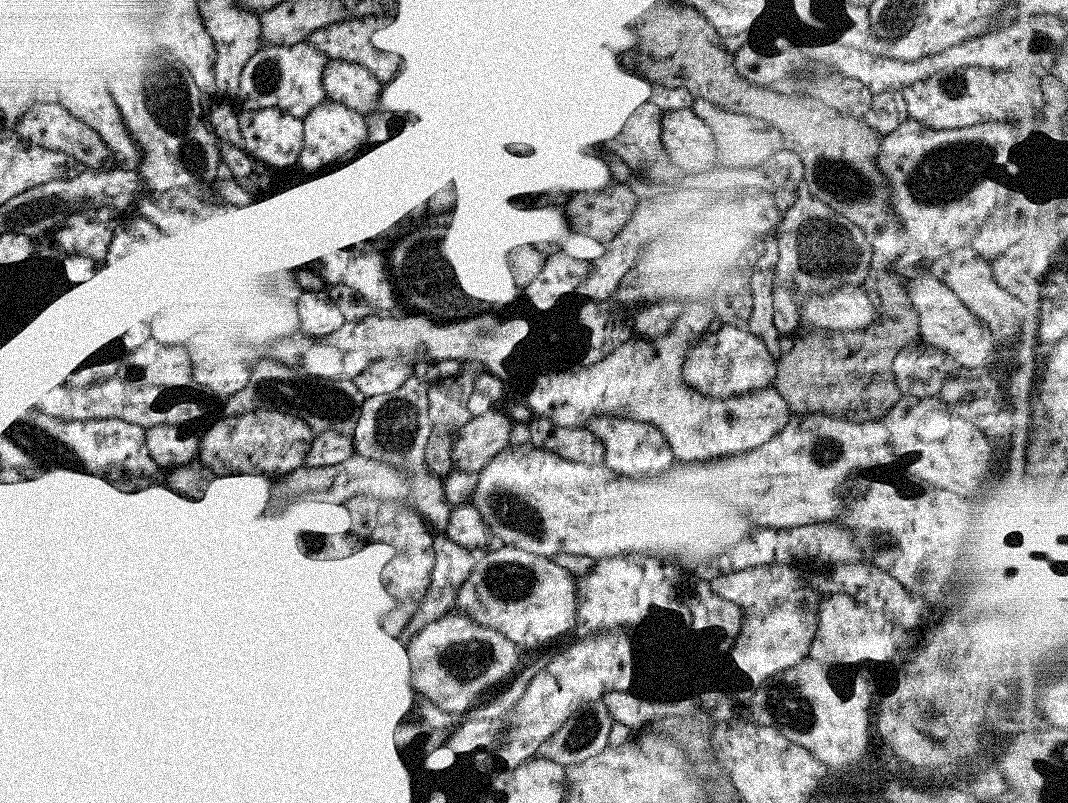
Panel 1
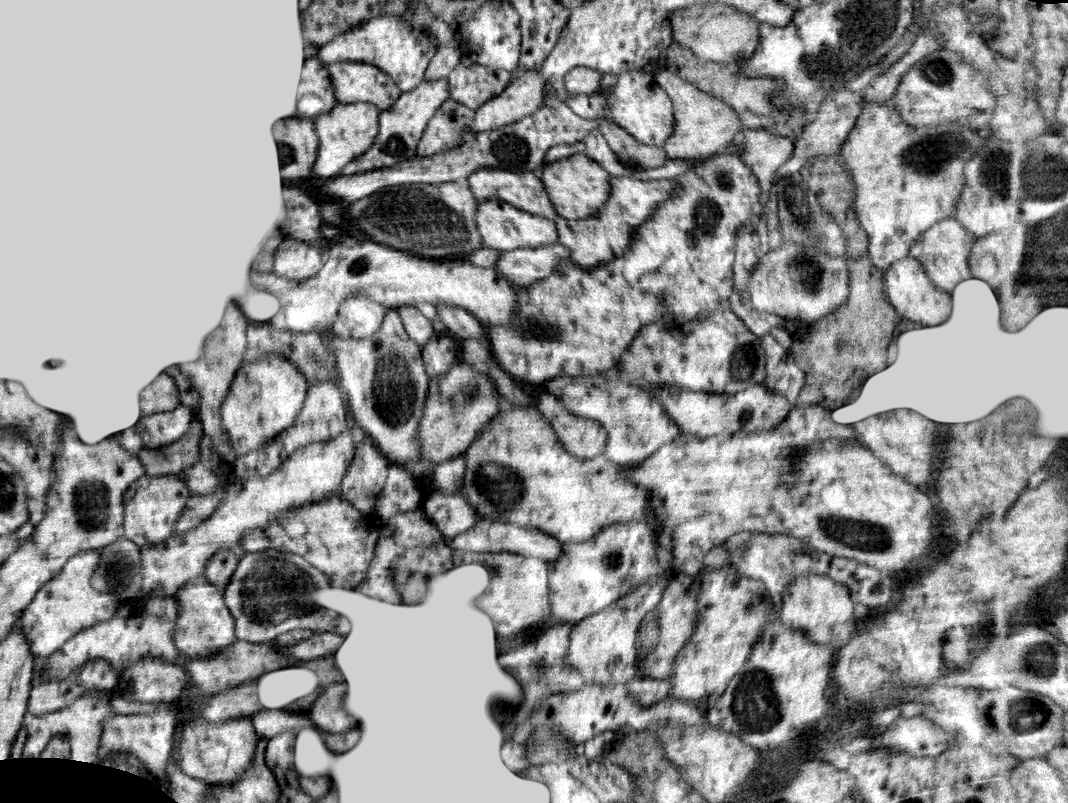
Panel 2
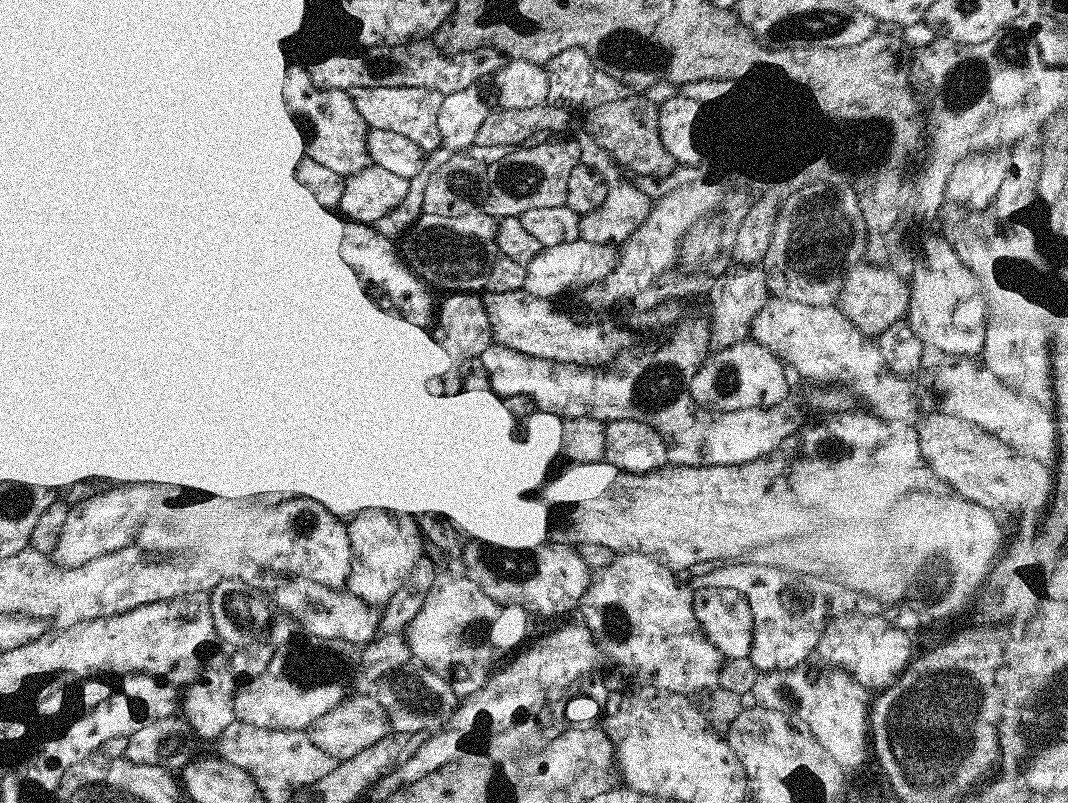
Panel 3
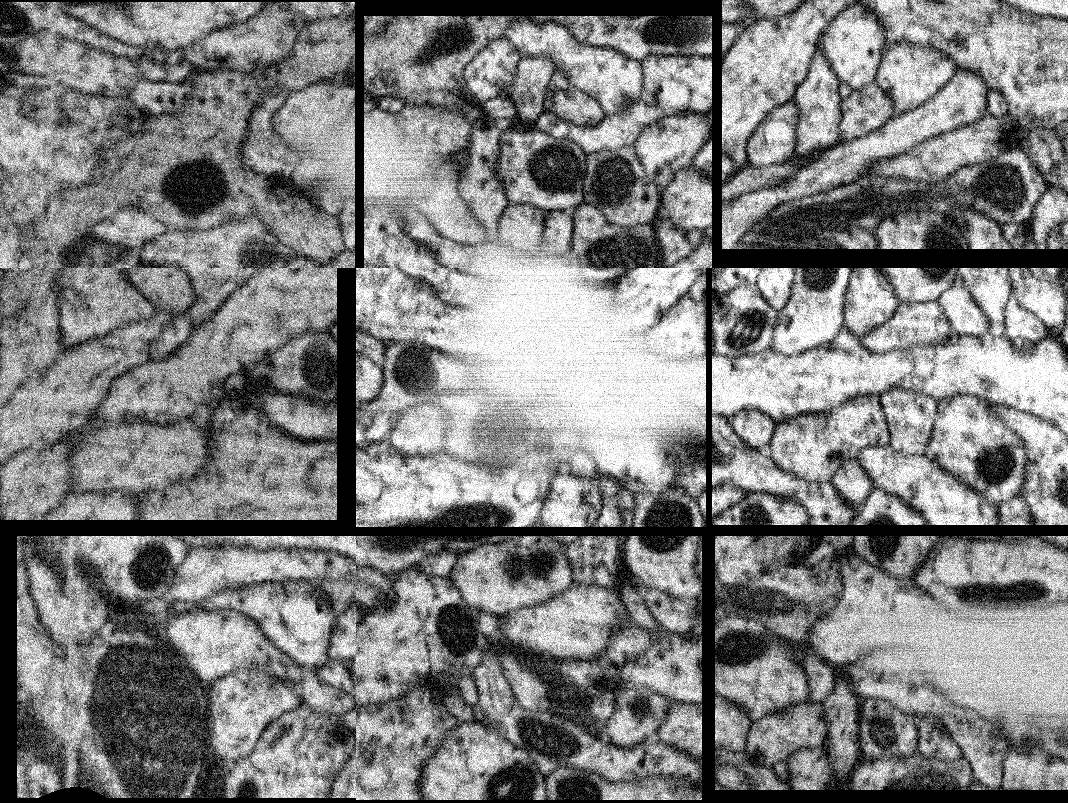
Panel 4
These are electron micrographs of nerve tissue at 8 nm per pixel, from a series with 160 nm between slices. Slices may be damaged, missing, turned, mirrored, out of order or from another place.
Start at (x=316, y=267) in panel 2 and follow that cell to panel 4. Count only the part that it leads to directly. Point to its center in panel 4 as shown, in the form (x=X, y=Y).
(x=775, y=279)

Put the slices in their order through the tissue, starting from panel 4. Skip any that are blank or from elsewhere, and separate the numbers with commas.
4, 3, 1, 2

